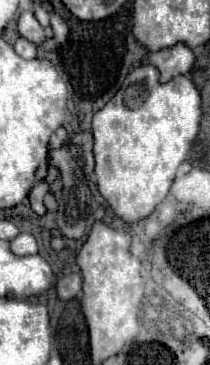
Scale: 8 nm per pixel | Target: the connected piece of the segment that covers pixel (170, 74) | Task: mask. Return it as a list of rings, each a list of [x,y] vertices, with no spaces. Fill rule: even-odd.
[[[176,44],[172,48],[150,52],[146,60],[160,70],[160,80],[168,82],[180,74],[190,72],[194,66],[194,52],[186,44]]]

